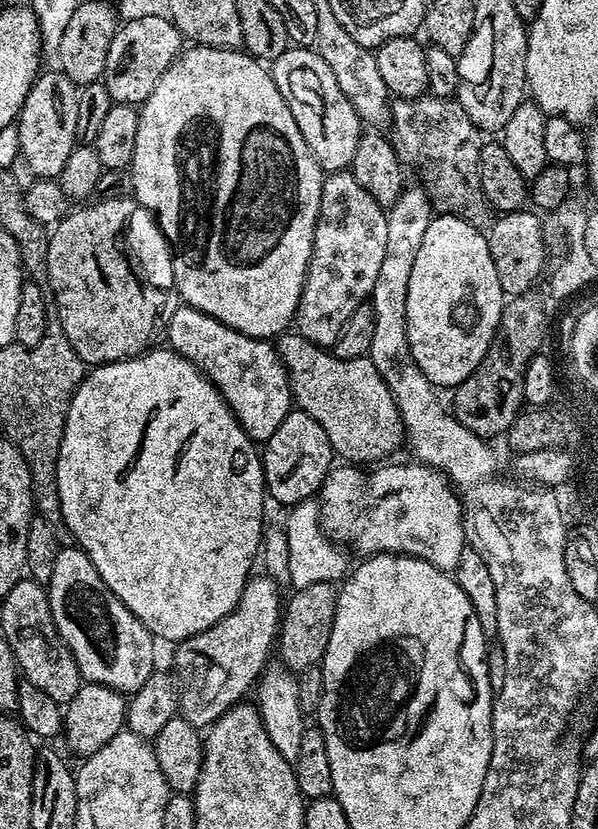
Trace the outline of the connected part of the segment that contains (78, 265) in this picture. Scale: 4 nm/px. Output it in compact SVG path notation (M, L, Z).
M100 198L95 202L97 204L92 204L89 208L80 208L72 213L69 211L63 217L65 220L56 229L51 229L46 263L46 278L49 278L53 290L56 291L54 308L55 311L56 308L60 311L59 331L64 332L66 338L70 338L70 346L88 366L113 364L119 360L130 360L133 356L143 356L157 343L156 335L159 332L161 335L167 329L174 310L182 304L175 291L160 291L145 286L134 271L133 265L131 264L132 268L128 265L130 260L122 247L122 237L134 209L133 201L128 198Z

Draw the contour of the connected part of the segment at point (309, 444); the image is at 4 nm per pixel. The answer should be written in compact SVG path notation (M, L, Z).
M299 410L289 412L287 418L282 422L282 426L278 426L278 430L274 430L274 434L270 434L270 438L263 441L262 459L267 495L271 499L273 496L278 503L286 504L285 506L293 506L304 500L313 499L324 487L324 479L334 467L334 453L330 446L330 438L326 438L326 430L322 430L322 426L318 426L318 422L314 422L314 418L310 418L310 414Z

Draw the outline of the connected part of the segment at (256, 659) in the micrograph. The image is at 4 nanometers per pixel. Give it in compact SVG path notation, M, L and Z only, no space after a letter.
M267 574L253 575L249 579L248 585L242 590L236 609L229 616L223 616L214 626L210 626L198 635L191 636L189 640L183 641L182 648L185 648L188 652L193 652L196 656L201 656L208 663L201 670L200 676L194 677L185 688L183 685L180 692L179 715L183 716L184 720L190 722L195 728L207 729L227 708L231 708L233 704L241 703L247 697L244 695L251 688L253 691L254 685L259 681L266 665L269 663L268 651L271 648L273 651L274 641L277 639L280 630L282 615L280 588L281 585Z

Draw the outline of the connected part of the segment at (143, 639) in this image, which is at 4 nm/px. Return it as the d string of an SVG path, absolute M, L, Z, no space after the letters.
M78 546L61 548L58 558L54 558L54 574L46 587L50 610L54 614L54 626L58 626L58 634L74 654L81 677L89 684L101 684L113 688L115 692L137 692L157 667L156 648L152 645L154 637L141 620L108 589L106 582L102 582L88 555Z

